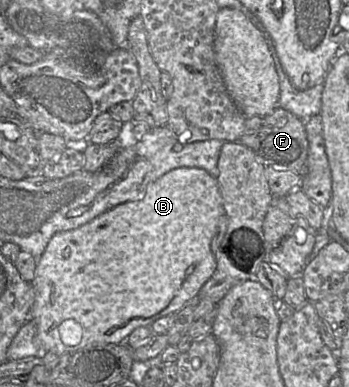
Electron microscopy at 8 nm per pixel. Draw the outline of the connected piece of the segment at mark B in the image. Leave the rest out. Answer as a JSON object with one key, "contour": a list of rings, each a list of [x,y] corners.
{"contour":[[[197,167],[175,168],[148,184],[142,199],[119,204],[96,216],[88,223],[68,231],[58,232],[50,239],[44,252],[37,259],[35,277],[30,282],[34,289],[34,304],[30,314],[36,325],[42,346],[58,356],[74,353],[91,343],[126,343],[131,332],[140,326],[150,326],[154,321],[171,313],[177,313],[188,300],[198,296],[202,286],[214,274],[217,263],[211,251],[211,241],[216,233],[218,221],[224,214],[222,197],[217,179],[206,170]]]}

